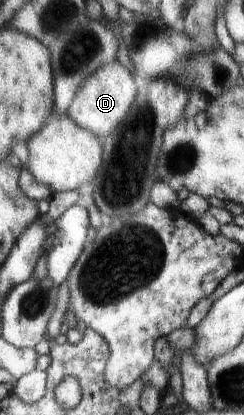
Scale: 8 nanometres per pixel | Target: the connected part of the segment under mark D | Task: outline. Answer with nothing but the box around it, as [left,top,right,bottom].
[66,60,138,138]

